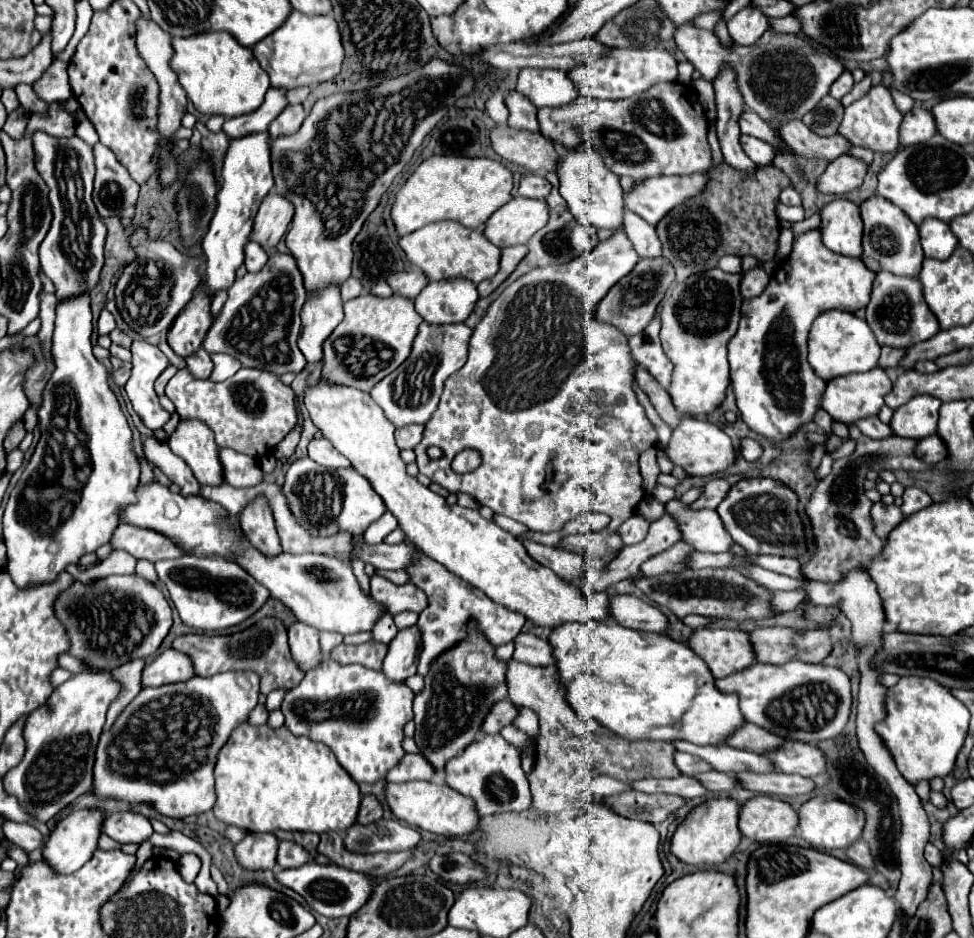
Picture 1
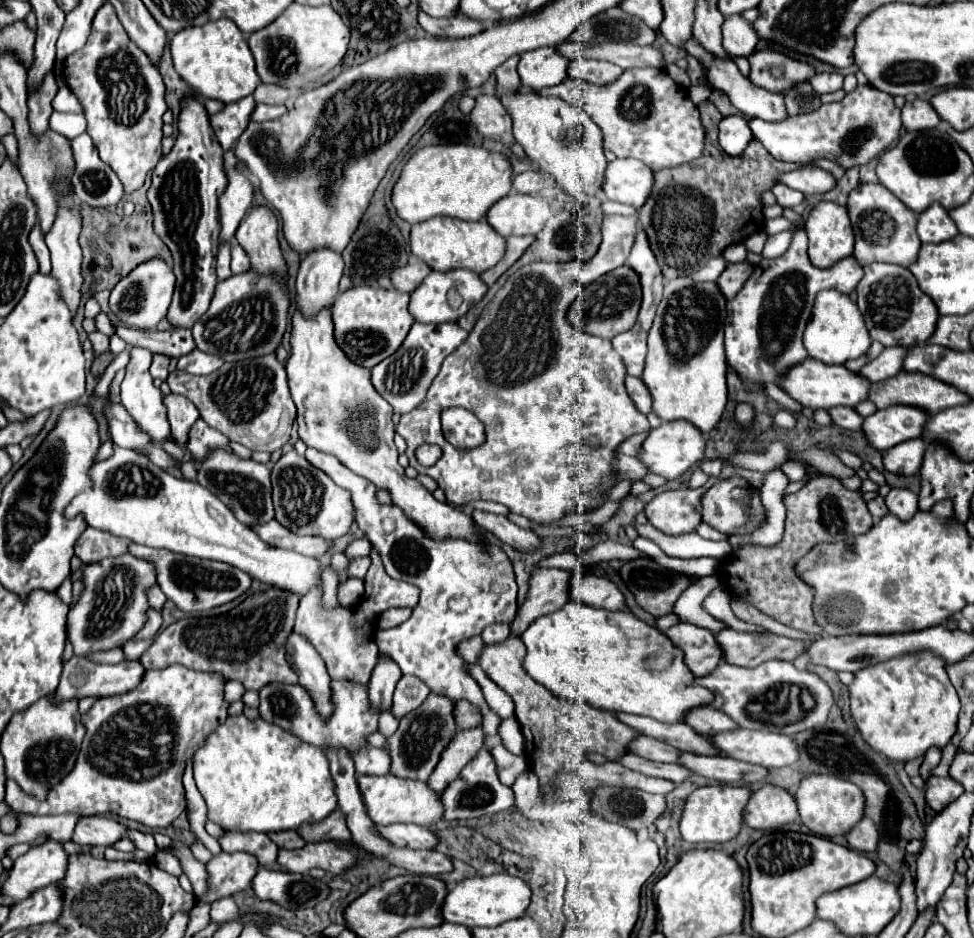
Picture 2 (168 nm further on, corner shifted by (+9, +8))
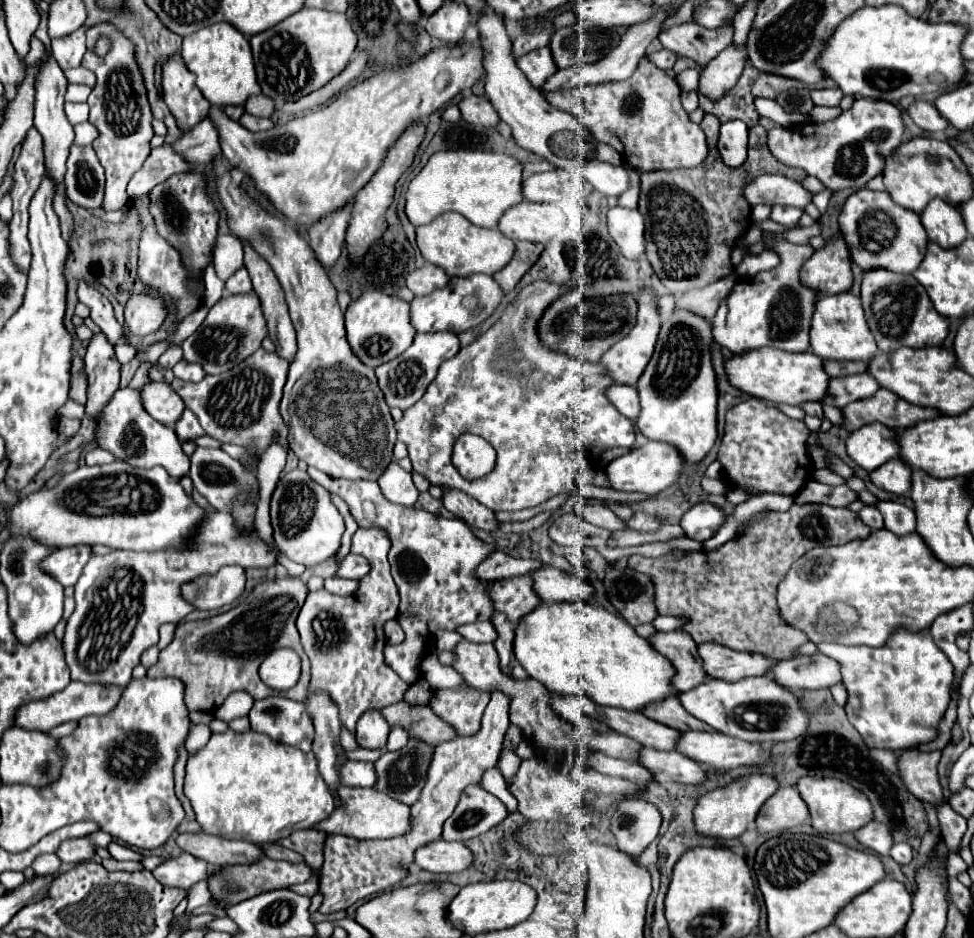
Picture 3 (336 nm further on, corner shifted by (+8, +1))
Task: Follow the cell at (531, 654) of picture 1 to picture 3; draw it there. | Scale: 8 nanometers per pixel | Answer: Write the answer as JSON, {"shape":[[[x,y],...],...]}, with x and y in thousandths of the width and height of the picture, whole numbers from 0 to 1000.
{"shape":[[[490,662],[490,664],[482,664],[482,666],[471,666],[467,673],[471,677],[475,677],[475,681],[486,683],[486,686],[508,683],[508,671],[506,671],[504,662]]]}

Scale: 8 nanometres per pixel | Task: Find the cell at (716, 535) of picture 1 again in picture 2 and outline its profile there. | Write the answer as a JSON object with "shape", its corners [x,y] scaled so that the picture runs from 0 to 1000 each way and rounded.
{"shape":[[[729,510],[721,520],[715,522],[704,520],[704,522],[678,525],[661,542],[667,559],[690,571],[715,567],[715,563],[721,559],[721,527],[733,514],[735,512]]]}

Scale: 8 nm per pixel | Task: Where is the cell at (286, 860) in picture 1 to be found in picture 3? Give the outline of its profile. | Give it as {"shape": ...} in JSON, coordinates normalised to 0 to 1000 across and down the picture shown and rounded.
{"shape":[[[210,886],[182,890],[182,901],[202,916],[208,916],[221,924],[258,920],[268,914],[266,903],[256,897],[237,897]]]}

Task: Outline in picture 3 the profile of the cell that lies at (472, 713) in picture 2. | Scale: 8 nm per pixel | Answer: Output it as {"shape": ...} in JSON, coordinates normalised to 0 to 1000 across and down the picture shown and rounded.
{"shape":[[[412,747],[391,756],[391,762],[399,771],[399,775],[410,773],[420,781],[420,786],[436,790],[445,796],[467,786],[467,781],[463,781],[463,775],[447,767],[447,760],[443,760],[438,752],[422,752],[418,747]]]}

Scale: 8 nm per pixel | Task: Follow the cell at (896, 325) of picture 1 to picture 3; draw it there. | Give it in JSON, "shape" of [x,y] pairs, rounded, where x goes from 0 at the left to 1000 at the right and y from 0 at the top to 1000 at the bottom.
{"shape":[[[913,287],[888,289],[884,302],[884,321],[892,351],[905,374],[919,374],[923,370],[954,370],[968,368],[976,342],[960,332],[948,304],[937,293],[917,291]]]}

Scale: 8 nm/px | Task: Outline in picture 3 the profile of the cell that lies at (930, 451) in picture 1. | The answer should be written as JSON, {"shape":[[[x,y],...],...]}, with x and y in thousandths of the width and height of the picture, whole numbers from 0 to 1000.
{"shape":[[[915,489],[892,504],[892,513],[917,528],[931,528],[935,523],[935,500],[923,489]]]}

